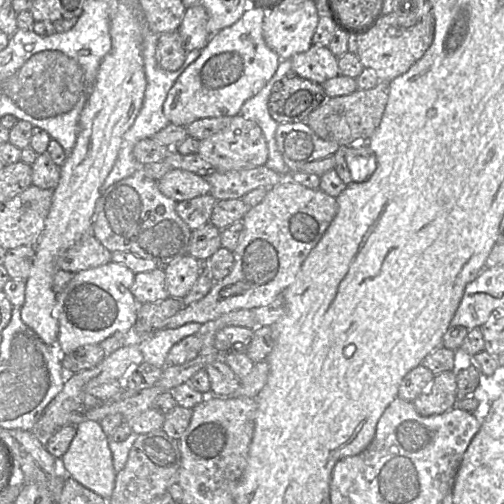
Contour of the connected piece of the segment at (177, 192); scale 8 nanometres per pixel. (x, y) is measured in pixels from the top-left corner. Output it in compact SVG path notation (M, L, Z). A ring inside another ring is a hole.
M172 169L157 181L162 194L179 202L190 200L210 192L209 182L195 173Z

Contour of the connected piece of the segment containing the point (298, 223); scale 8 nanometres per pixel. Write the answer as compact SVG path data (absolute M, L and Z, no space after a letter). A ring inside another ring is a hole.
M290 179L269 188L263 200L258 205L250 207L241 220L244 229L240 243L232 251L234 264L230 273L222 280L215 281L205 297L184 305L168 320L164 328L178 328L187 323L203 324L234 310L250 310L272 303L294 282L304 260L328 229L337 210L337 201L334 197L320 189L309 189Z

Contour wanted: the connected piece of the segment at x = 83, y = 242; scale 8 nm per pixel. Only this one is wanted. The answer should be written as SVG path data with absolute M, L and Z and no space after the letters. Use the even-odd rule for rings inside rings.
M89 233L57 258L56 267L75 274L109 262L111 252Z

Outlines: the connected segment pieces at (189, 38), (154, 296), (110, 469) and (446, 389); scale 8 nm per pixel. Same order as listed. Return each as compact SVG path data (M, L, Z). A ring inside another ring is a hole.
M197 5L186 9L177 31L187 53L194 49L201 50L208 43L211 35L206 28L207 21L208 14L203 6Z
M162 268L136 273L130 292L139 304L153 303L168 298L165 273Z
M85 420L76 425L76 434L66 453L58 459L61 469L84 487L104 499L110 499L114 486L116 471L113 466L112 453L108 445L109 437L97 421Z
M454 372L435 375L430 385L412 403L421 416L442 414L454 407L457 384Z

